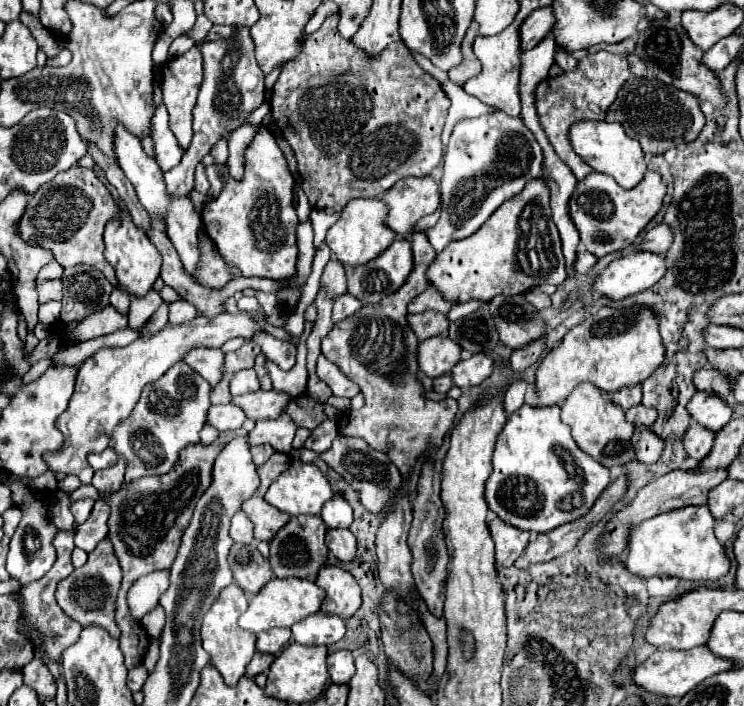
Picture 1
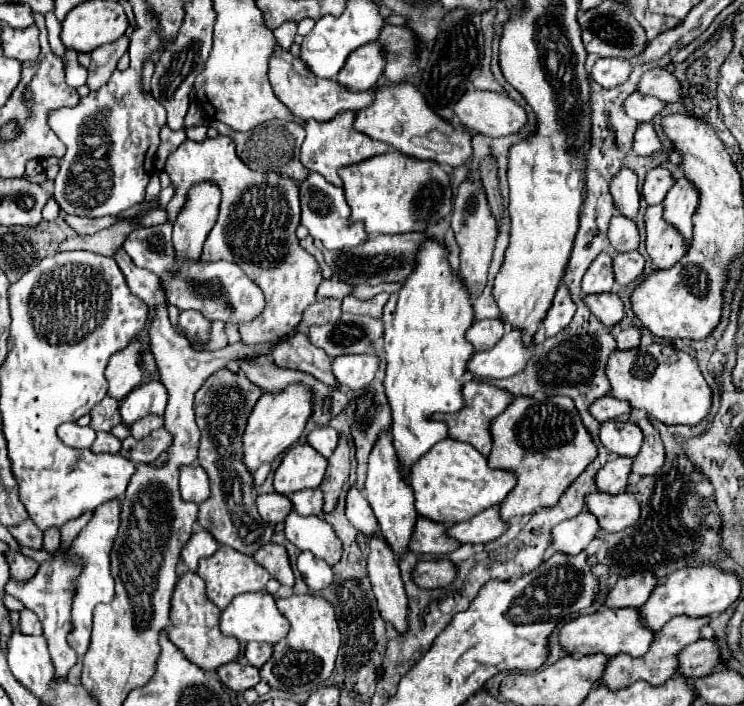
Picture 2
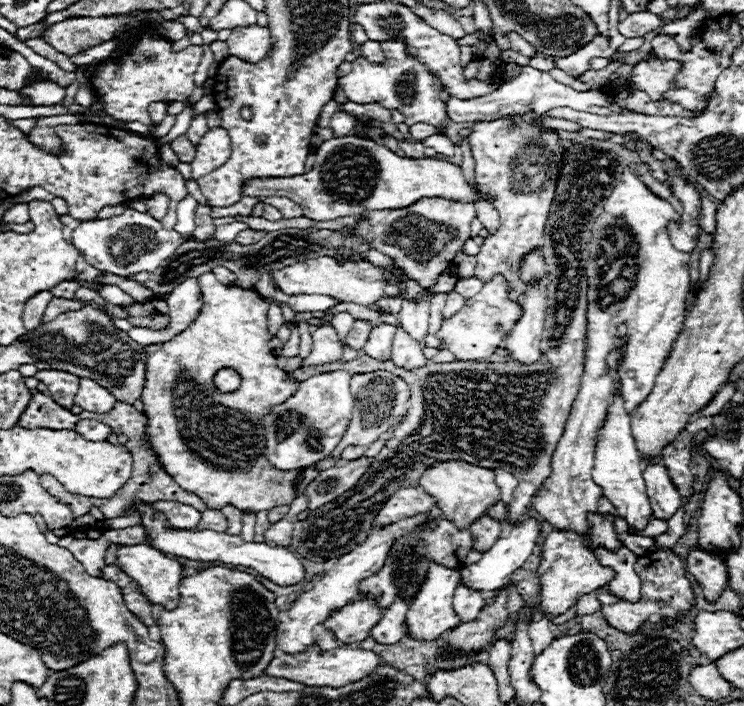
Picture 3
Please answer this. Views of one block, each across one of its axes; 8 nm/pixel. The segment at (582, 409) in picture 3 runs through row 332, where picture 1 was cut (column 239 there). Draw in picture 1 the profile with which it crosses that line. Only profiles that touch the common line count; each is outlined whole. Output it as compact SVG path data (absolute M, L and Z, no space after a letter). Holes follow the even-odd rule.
M230 584L230 586L226 586L226 590L222 590L218 600L212 604L212 608L202 618L202 628L200 628L202 646L210 654L212 664L218 668L218 672L222 674L222 678L228 686L234 686L244 676L246 664L252 660L252 656L256 652L256 648L254 648L256 634L246 632L238 626L238 618L246 608L248 608L246 594L242 594L242 590L236 584Z

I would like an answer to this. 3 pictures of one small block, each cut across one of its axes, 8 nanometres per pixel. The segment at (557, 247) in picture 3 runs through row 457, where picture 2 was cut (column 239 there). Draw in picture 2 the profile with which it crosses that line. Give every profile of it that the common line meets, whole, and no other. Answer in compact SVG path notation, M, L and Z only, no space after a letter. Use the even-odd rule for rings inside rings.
M218 370L198 390L194 402L196 424L202 434L198 462L208 472L212 488L210 498L200 504L198 522L216 538L218 544L230 546L248 556L252 556L260 546L268 544L274 534L272 526L258 514L254 478L242 458L242 436L246 420L260 396L262 390L254 386L246 376L234 374L230 370Z

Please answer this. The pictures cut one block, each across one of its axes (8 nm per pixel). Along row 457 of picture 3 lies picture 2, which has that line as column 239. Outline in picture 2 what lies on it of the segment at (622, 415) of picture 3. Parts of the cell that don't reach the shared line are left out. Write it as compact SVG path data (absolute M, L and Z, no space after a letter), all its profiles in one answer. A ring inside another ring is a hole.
M266 590L260 592L250 592L250 594L242 594L238 598L234 598L234 602L230 602L230 606L222 612L220 618L220 630L226 636L234 636L240 642L270 642L276 644L278 640L282 640L288 630L290 630L290 622L280 614L278 606L276 606L276 598L272 594L268 594Z

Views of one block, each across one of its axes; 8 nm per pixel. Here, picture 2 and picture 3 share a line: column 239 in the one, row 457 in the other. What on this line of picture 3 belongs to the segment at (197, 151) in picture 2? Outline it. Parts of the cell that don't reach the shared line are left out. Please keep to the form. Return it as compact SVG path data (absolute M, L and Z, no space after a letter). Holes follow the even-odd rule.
M212 272L208 274L202 274L200 276L200 290L202 290L202 300L204 300L204 306L198 314L198 318L194 320L194 324L190 328L186 328L184 332L180 332L178 336L174 336L172 340L168 342L162 342L162 344L150 344L146 346L146 386L142 390L142 404L144 404L144 414L148 418L148 426L146 426L146 442L148 446L156 452L158 460L162 462L162 468L178 482L178 486L182 486L184 490L190 490L194 494L198 494L202 500L206 500L206 506L210 510L222 510L226 504L232 504L234 508L238 510L244 510L244 512L260 512L260 510L272 510L276 506L282 506L282 504L290 504L296 494L294 494L294 480L296 476L300 474L300 470L276 470L274 466L270 466L270 462L266 460L266 440L264 440L264 430L260 428L260 414L268 412L270 406L274 404L282 404L286 398L290 398L296 390L298 390L298 384L296 382L288 382L286 380L286 372L280 370L276 366L276 356L272 354L272 350L268 348L268 340L272 338L270 332L268 332L268 326L266 326L266 310L268 310L268 302L264 302L254 290L250 288L240 288L240 286L226 286L226 284L220 284ZM222 368L234 368L240 376L242 376L242 384L236 392L220 392L216 390L214 386L214 374Z

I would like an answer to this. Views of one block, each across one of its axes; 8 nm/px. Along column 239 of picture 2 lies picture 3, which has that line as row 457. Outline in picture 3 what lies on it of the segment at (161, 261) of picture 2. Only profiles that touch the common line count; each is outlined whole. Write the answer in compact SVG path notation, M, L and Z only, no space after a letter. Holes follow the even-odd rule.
M342 370L316 374L302 382L292 398L270 408L270 414L262 418L262 426L266 430L266 456L274 468L302 470L326 458L338 446L352 418L354 400L350 394L350 378Z

